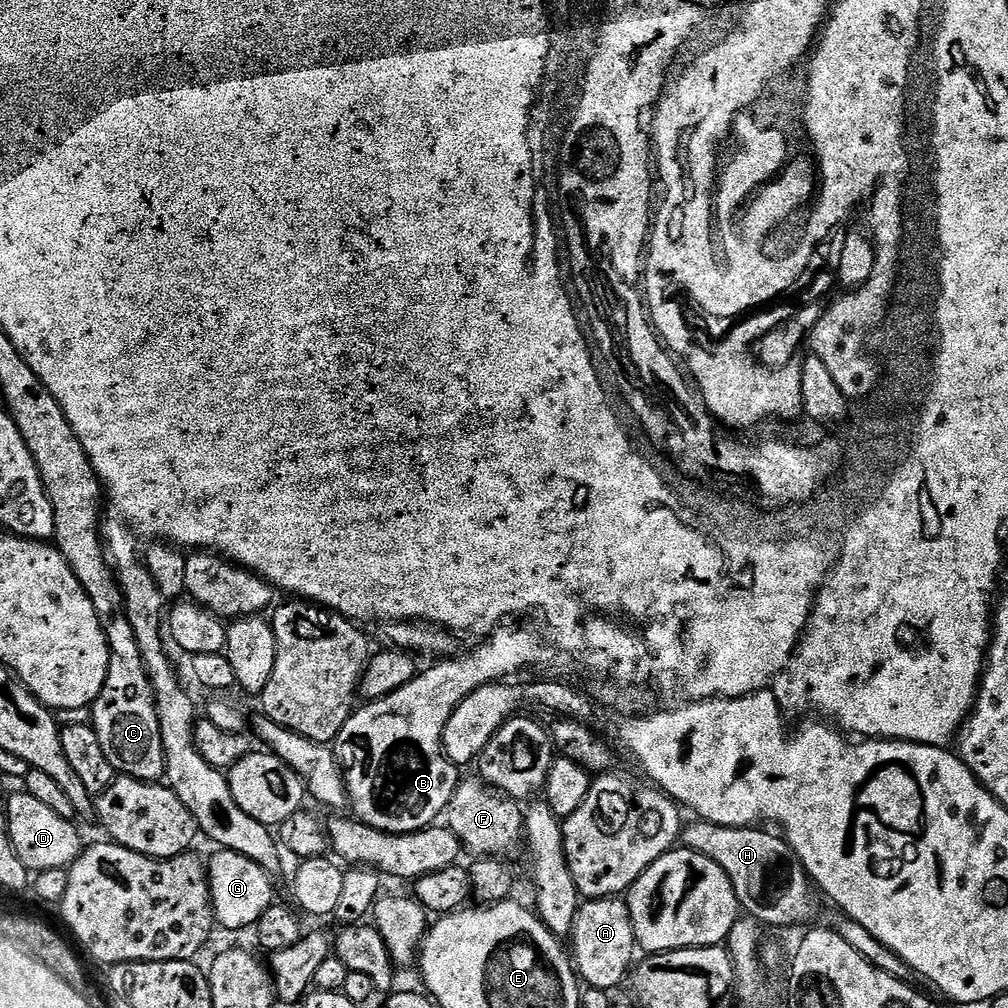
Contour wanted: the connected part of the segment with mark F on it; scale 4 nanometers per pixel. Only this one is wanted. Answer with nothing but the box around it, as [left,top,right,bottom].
[444,777,525,858]

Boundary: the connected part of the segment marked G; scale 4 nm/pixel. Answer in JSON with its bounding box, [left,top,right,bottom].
[207,850,273,932]

